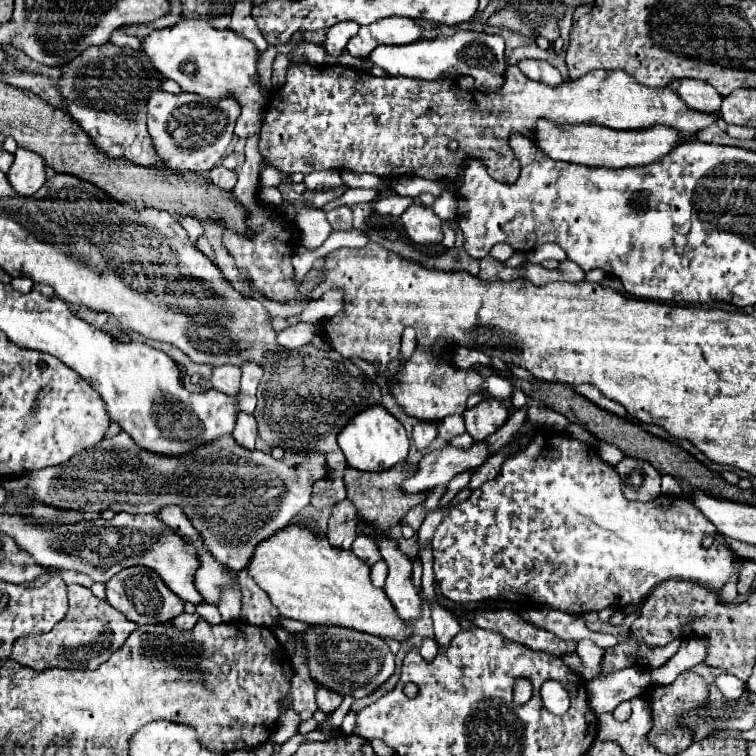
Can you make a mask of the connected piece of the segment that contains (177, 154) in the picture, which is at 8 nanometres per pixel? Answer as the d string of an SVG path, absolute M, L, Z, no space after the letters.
M155 90L147 100L149 136L153 136L153 144L165 160L163 166L175 172L209 172L225 156L239 114L241 106L231 96L207 100L191 92L169 94Z

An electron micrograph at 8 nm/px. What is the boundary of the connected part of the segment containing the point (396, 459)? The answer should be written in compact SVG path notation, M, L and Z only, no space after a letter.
M371 406L357 414L339 434L339 446L347 458L347 466L363 472L381 472L407 458L409 438L403 424L383 406Z

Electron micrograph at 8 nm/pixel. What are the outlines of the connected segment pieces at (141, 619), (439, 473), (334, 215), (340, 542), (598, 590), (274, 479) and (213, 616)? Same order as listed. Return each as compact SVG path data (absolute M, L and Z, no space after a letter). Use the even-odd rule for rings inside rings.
M127 568L115 574L105 586L107 586L107 602L139 626L155 622L171 622L183 612L183 600L175 596L165 586L165 582L149 568Z
M475 442L473 448L461 450L453 446L445 446L429 452L421 458L415 474L403 480L401 490L405 494L419 494L429 488L447 486L449 480L465 470L475 470L489 458L485 442Z
M339 206L327 212L327 220L333 230L351 230L353 228L353 210L349 206Z
M343 500L333 506L333 512L329 518L329 528L327 528L327 538L331 545L346 550L351 549L355 538L357 538L355 518L357 518L355 506L349 500Z
M545 430L535 432L527 446L523 446L519 452L511 454L503 462L501 472L493 480L487 480L481 488L473 490L467 500L453 506L451 512L447 514L447 518L437 528L431 548L433 548L433 558L435 558L435 564L433 564L435 580L437 580L443 596L457 602L457 604L477 604L483 600L501 600L503 598L503 600L525 604L525 606L549 606L549 608L569 612L569 614L587 614L591 610L599 612L603 608L613 608L613 602L615 602L615 608L625 608L629 604L639 606L647 598L651 588L667 578L691 580L691 582L697 582L717 594L717 592L721 592L721 588L727 584L727 580L733 574L737 578L741 576L741 570L745 566L745 558L737 556L735 550L731 550L725 544L723 536L717 534L717 530L715 530L715 526L711 526L711 522L707 522L705 514L695 506L695 502L691 502L687 496L677 496L673 500L661 498L661 502L657 500L657 504L655 502L631 502L623 496L619 480L621 478L619 478L619 472L615 470L615 466L607 464L597 454L597 450L591 450L589 444L579 442L563 432L545 432ZM707 536L715 538L715 542L709 548L703 546L703 538L707 538Z
M119 432L113 438L101 440L99 444L81 450L71 460L59 466L43 468L27 476L19 478L3 478L1 486L7 490L9 496L25 498L35 496L47 504L59 508L75 508L75 510L95 510L101 512L111 508L113 512L129 512L129 514L155 514L161 506L179 504L183 512L205 538L213 556L225 564L233 572L241 572L255 550L255 546L275 534L277 530L285 528L307 504L311 498L311 486L315 480L325 478L323 470L323 456L321 454L285 454L283 460L275 460L273 456L259 452L259 450L243 450L237 442L227 436L219 438L207 446L201 446L187 456L155 456L147 450L141 450L125 432ZM297 466L297 474L289 468Z
M199 604L197 606L197 614L205 620L209 620L209 624L221 624L223 618L219 618L219 610L217 606L211 606L211 604Z

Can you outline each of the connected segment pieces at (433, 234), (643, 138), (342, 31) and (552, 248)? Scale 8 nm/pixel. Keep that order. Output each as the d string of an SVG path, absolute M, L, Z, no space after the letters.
M411 204L403 214L401 222L409 234L409 238L417 244L431 244L441 242L441 220L439 216L421 204Z
M541 120L535 128L533 140L553 160L587 164L587 166L605 166L605 168L625 168L625 166L647 166L651 162L659 162L659 158L667 156L685 138L679 132L675 132L675 128L667 128L663 124L629 132L629 130L613 130L589 124L559 126Z
M345 20L345 22L339 22L339 24L331 26L327 30L327 40L323 42L327 52L329 54L339 54L343 50L343 46L349 42L349 38L353 38L359 32L359 28L361 28L361 24L351 22L351 20Z
M543 244L543 246L539 246L535 252L529 252L529 254L527 254L527 260L529 260L531 264L541 264L543 260L565 262L565 260L567 260L567 254L565 254L565 250L561 250L561 246Z

